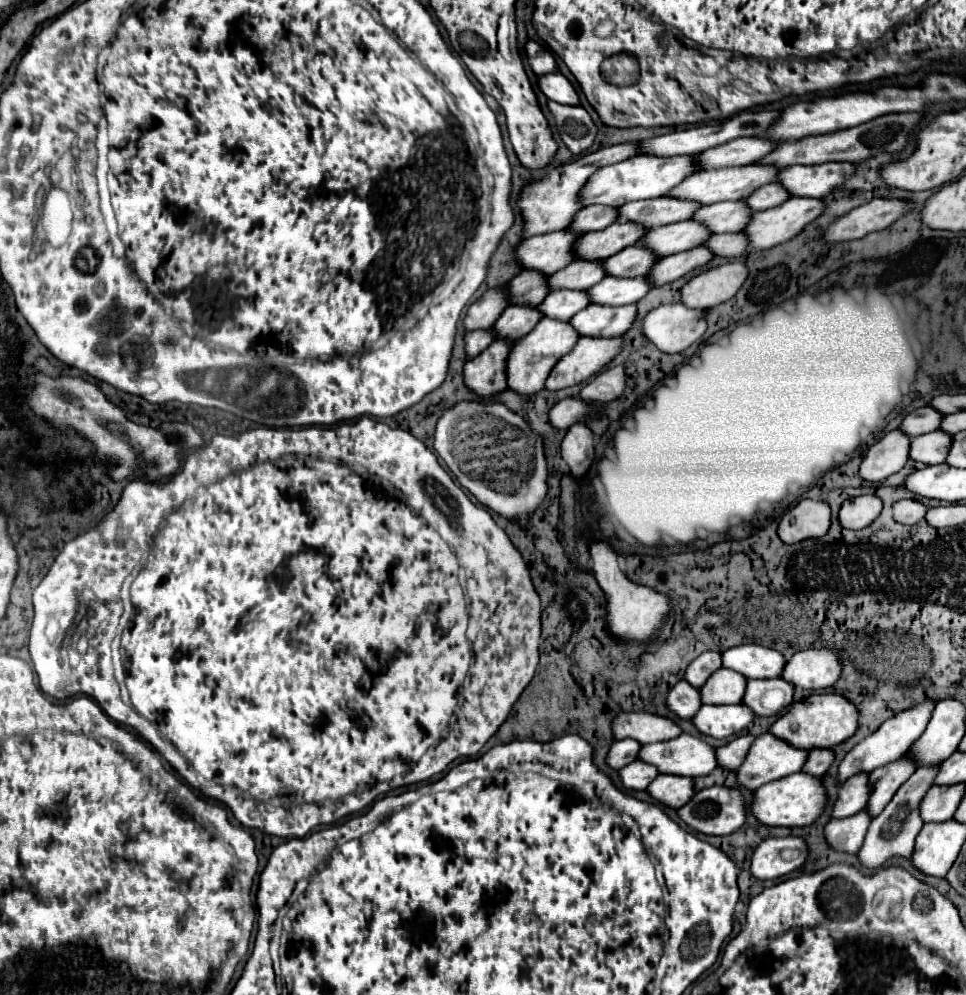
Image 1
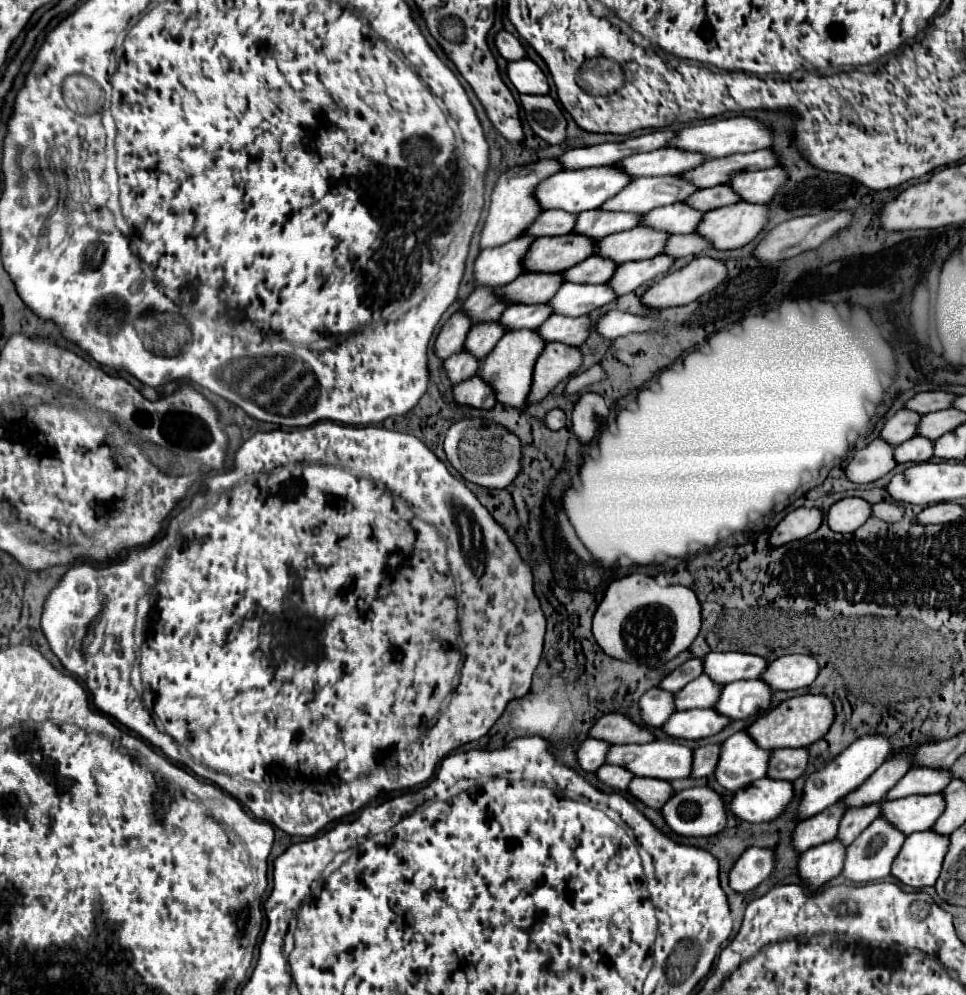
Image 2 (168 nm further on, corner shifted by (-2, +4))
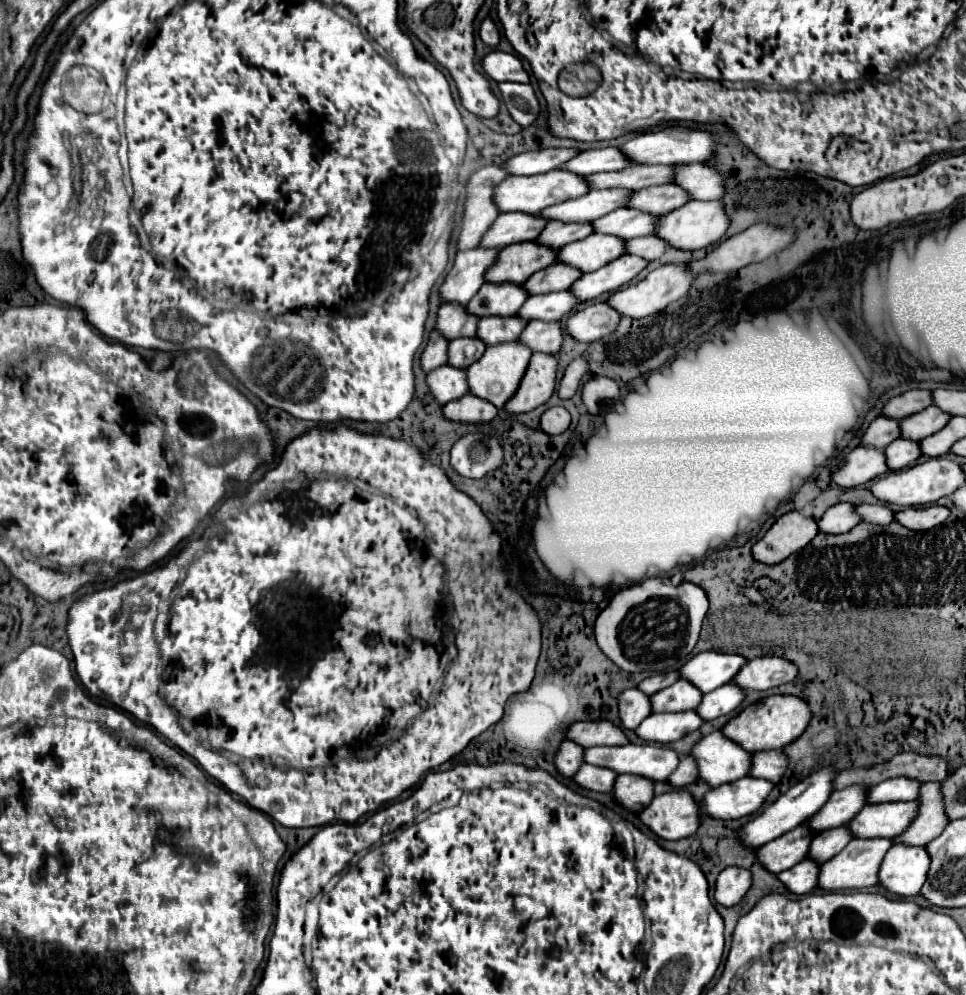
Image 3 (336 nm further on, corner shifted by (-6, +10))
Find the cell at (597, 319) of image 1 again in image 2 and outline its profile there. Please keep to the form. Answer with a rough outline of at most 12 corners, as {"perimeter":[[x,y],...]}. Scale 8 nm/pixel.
{"perimeter":[[552,314],[536,332],[544,342],[580,346],[588,316]]}

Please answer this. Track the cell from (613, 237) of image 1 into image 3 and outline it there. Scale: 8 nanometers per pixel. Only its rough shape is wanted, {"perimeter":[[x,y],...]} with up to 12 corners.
{"perimeter":[[518,242],[500,252],[486,282],[526,282],[558,250]]}

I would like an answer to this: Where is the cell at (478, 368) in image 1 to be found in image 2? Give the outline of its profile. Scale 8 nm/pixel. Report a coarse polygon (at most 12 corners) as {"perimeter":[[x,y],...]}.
{"perimeter":[[478,376],[452,390],[456,404],[490,410],[494,392]]}

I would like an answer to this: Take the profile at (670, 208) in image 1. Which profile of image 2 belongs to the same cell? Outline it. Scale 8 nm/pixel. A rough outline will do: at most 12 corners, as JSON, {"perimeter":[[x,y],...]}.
{"perimeter":[[586,210],[572,232],[590,240],[638,226],[640,214]]}

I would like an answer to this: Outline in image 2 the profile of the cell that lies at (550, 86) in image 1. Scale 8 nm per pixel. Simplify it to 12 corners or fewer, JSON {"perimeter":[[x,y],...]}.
{"perimeter":[[532,60],[508,62],[518,94],[548,94],[548,82]]}

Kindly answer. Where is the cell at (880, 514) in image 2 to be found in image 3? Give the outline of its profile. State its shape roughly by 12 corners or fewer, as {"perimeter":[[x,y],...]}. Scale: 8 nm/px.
{"perimeter":[[860,504],[856,512],[862,520],[890,524],[894,512],[884,504]]}

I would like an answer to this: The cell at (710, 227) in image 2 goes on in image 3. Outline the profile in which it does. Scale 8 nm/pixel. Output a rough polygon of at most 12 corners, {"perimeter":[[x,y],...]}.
{"perimeter":[[692,200],[662,214],[656,236],[698,250],[724,240],[724,202]]}

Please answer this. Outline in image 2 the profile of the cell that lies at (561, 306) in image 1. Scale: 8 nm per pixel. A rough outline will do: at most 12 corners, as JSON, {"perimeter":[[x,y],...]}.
{"perimeter":[[544,304],[508,306],[504,330],[534,330],[552,310]]}

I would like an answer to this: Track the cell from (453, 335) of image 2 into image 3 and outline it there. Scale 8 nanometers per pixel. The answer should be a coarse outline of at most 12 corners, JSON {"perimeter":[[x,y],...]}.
{"perimeter":[[432,330],[422,352],[426,372],[448,362],[448,340]]}

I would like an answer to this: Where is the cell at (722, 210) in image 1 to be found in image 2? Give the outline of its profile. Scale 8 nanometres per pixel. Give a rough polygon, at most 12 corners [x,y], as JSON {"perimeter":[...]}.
{"perimeter":[[676,202],[642,214],[640,226],[694,232],[704,212]]}

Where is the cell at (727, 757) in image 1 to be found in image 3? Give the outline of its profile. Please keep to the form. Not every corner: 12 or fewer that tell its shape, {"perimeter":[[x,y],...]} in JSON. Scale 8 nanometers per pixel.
{"perimeter":[[692,756],[680,758],[680,766],[668,782],[676,788],[692,784],[698,764]]}

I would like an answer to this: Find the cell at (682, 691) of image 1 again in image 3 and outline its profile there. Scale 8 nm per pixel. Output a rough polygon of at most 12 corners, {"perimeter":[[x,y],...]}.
{"perimeter":[[638,688],[618,696],[622,726],[630,730],[652,714],[650,696]]}

